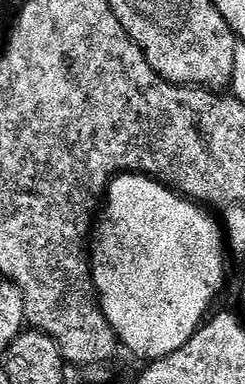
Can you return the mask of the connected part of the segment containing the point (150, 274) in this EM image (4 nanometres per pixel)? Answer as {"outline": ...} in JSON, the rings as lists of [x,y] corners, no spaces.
{"outline":[[[122,172],[114,176],[105,190],[103,207],[96,217],[91,233],[91,271],[103,314],[113,327],[113,333],[123,345],[124,351],[126,348],[131,355],[138,356],[141,362],[152,362],[159,358],[167,358],[167,354],[175,354],[179,346],[188,342],[197,329],[205,323],[211,312],[209,307],[216,302],[217,295],[225,288],[225,256],[227,257],[227,241],[223,235],[223,229],[218,217],[208,207],[198,204],[196,200],[188,200],[181,193],[173,191],[151,176],[143,176],[135,172]]]}

